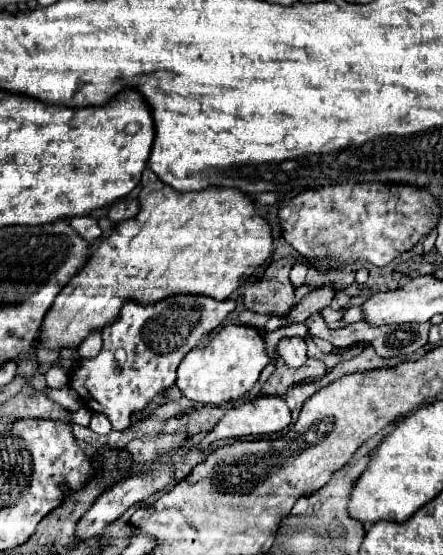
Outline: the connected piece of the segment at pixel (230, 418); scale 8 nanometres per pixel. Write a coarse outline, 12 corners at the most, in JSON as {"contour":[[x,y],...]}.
{"contour":[[261,396],[229,410],[205,434],[217,440],[273,434],[289,426],[281,396]]}

